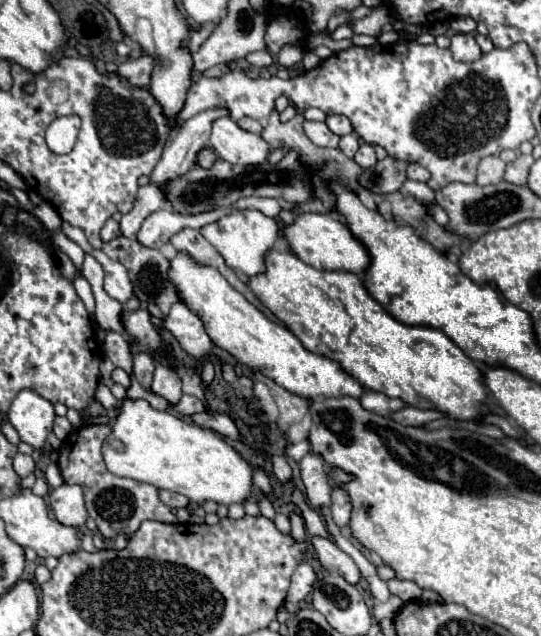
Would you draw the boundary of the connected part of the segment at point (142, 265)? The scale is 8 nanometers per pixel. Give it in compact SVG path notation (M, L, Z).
M119 236L115 240L109 240L103 244L103 252L121 262L127 272L129 272L129 278L133 282L133 288L135 288L135 296L141 300L141 302L147 302L147 304L157 304L159 310L163 314L169 314L169 308L179 300L177 296L177 290L175 286L169 282L167 278L167 270L169 270L169 260L159 252L159 250L153 250L153 248L147 248L143 244L137 242L137 238L125 238L125 236Z

